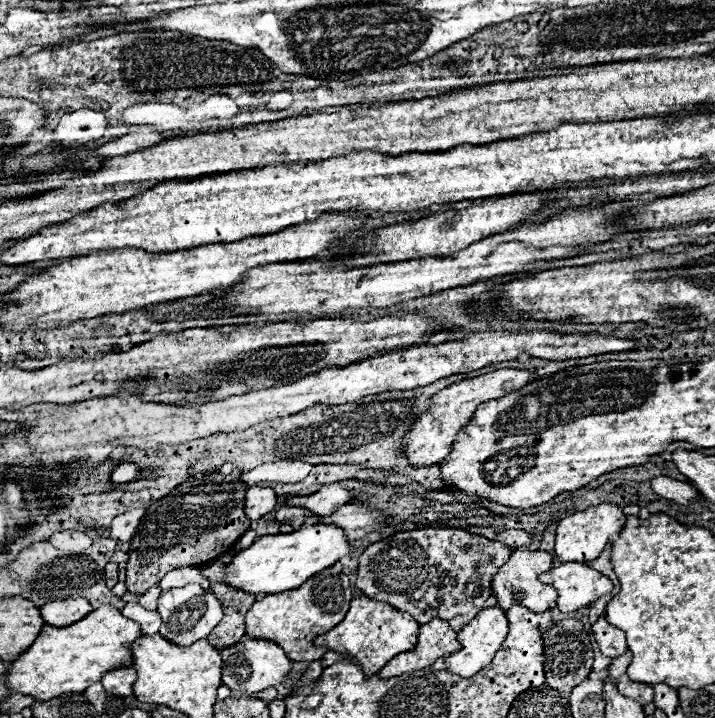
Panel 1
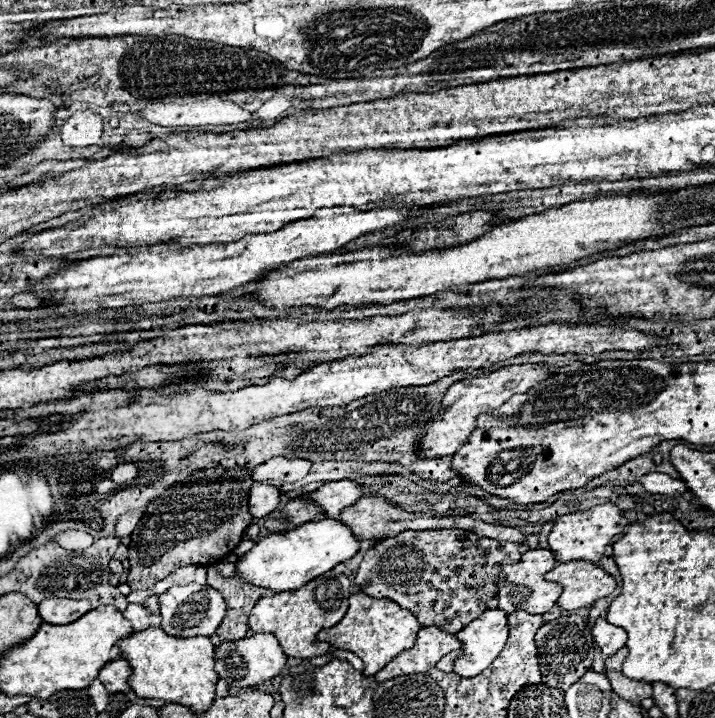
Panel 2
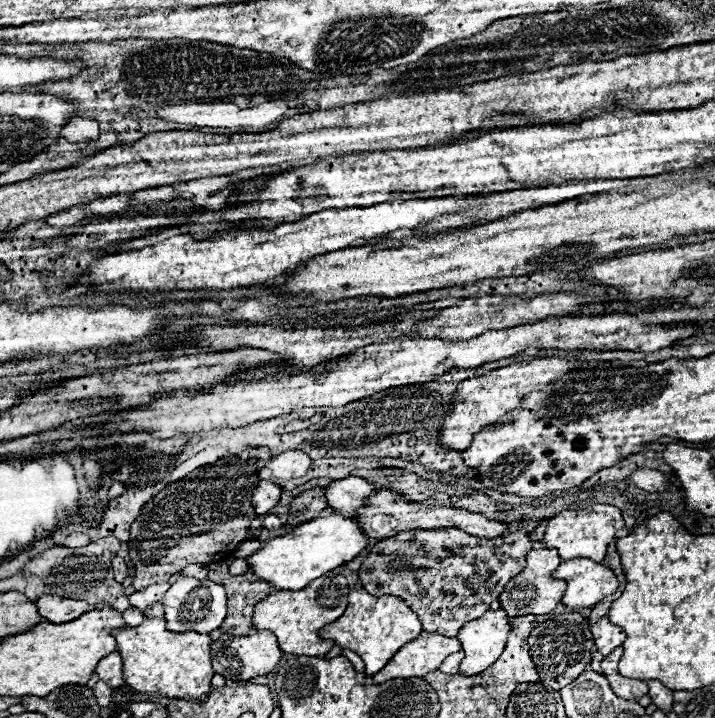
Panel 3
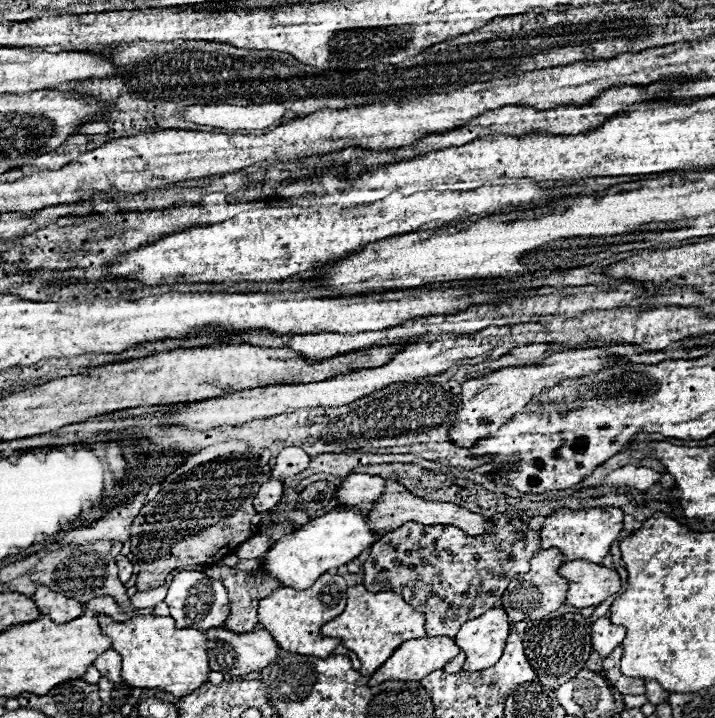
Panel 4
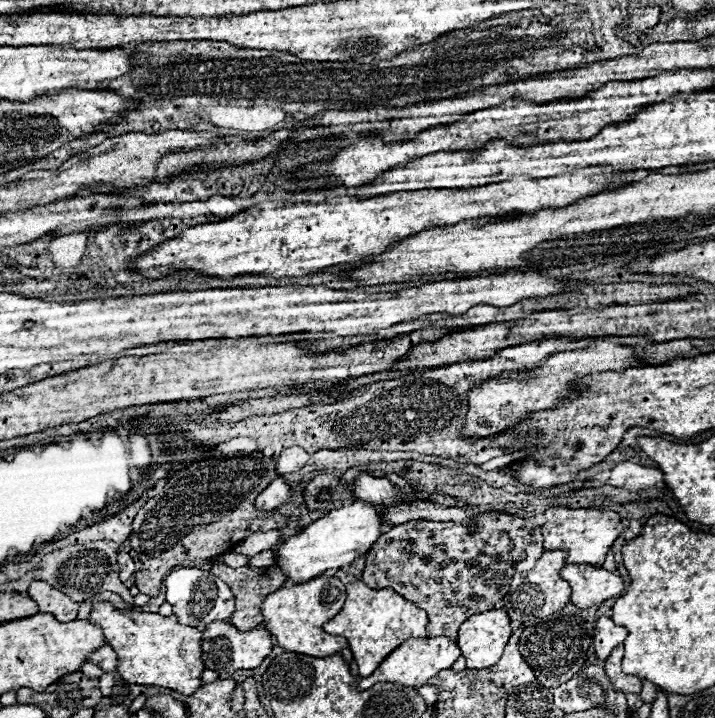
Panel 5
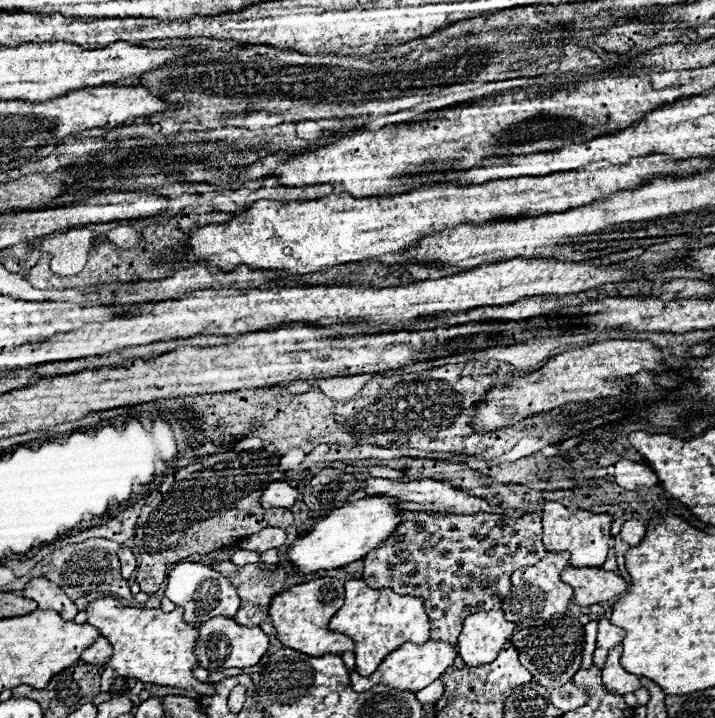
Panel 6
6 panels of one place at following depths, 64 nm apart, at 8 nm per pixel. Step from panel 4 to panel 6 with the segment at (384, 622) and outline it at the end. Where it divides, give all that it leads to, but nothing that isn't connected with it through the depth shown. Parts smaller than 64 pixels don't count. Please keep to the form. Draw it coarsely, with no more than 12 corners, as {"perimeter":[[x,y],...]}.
{"perimeter":[[348,580],[328,628],[370,676],[394,648],[424,644],[420,598]]}

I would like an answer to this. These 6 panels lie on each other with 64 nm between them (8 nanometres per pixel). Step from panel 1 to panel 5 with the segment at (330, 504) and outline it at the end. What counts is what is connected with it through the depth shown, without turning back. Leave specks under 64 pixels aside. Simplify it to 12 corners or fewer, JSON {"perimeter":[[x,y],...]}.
{"perimeter":[[358,474],[352,498],[390,504],[396,498],[386,478]]}

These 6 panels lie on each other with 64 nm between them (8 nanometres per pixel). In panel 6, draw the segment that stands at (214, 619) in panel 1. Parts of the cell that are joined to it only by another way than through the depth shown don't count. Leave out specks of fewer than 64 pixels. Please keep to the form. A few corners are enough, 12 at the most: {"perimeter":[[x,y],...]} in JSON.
{"perimeter":[[198,562],[170,570],[166,598],[200,626],[232,618],[240,598],[228,578]]}

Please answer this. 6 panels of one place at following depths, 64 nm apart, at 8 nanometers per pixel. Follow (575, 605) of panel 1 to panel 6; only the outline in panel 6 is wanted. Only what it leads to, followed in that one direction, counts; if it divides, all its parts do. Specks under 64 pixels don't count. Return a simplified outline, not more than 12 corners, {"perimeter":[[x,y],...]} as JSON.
{"perimeter":[[574,568],[562,580],[574,604],[602,604],[626,590],[604,568]]}

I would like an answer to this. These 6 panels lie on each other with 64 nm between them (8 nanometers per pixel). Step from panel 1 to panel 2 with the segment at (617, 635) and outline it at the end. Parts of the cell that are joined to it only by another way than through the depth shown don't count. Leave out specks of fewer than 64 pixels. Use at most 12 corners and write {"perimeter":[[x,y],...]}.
{"perimeter":[[604,618],[592,636],[606,656],[626,646],[626,632]]}

